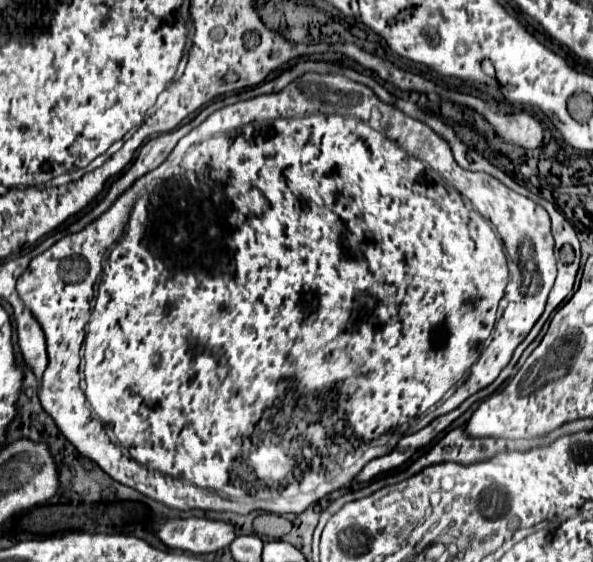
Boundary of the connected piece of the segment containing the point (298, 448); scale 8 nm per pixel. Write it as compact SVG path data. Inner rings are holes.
M304 73L302 77L294 79L290 85L286 85L286 89L282 89L282 91L278 91L278 93L260 95L260 97L254 97L254 99L248 99L248 101L240 101L240 103L228 105L228 107L224 107L224 109L212 113L204 123L200 123L196 129L192 129L186 137L182 137L182 139L178 141L178 145L174 147L174 151L168 155L166 161L164 161L158 169L154 169L152 170L152 173L147 173L138 179L126 193L122 193L122 195L116 199L116 203L114 203L104 215L100 215L96 221L92 221L86 229L82 229L82 231L78 231L78 233L72 233L72 235L66 235L66 237L60 239L58 243L66 243L66 245L52 245L48 251L44 251L44 253L40 253L38 257L34 257L34 259L30 261L28 269L24 271L24 275L18 279L18 281L22 281L22 297L20 297L20 299L26 303L26 307L30 307L30 311L34 313L34 317L38 319L38 323L42 325L44 335L46 335L48 367L46 367L46 371L44 371L44 375L42 375L42 379L40 379L40 393L38 393L40 403L42 403L44 411L56 421L60 433L66 435L66 439L68 439L74 447L78 447L78 451L80 451L86 459L98 463L98 467L104 469L114 481L118 481L118 483L122 483L122 485L126 485L126 487L132 487L132 489L136 489L138 493L146 495L146 497L152 497L152 499L156 499L156 501L162 501L162 503L166 503L168 507L182 509L182 511L188 511L188 509L202 509L202 511L232 511L232 513L240 513L240 515L246 515L246 513L250 513L250 511L266 511L266 513L282 513L282 515L286 515L286 513L296 513L296 515L298 515L298 513L302 513L310 503L322 499L324 495L328 495L328 493L332 493L332 491L336 491L336 489L346 487L346 485L362 471L362 467L364 467L368 461L372 461L372 459L376 459L376 457L382 457L382 455L390 453L390 449L394 449L394 445L398 445L398 441L404 437L404 431L406 431L408 427L407 433L414 433L427 426L435 418L441 416L442 413L444 413L444 411L442 411L442 404L434 409L430 409L430 407L436 405L440 399L444 398L449 389L457 386L456 389L454 389L454 393L452 393L452 395L446 399L446 403L444 403L446 413L452 411L452 409L456 409L466 397L470 397L470 395L482 391L484 387L488 387L488 385L500 375L500 371L508 365L508 361L510 361L514 349L524 341L524 337L530 333L530 329L534 327L534 323L540 319L540 315L542 315L542 311L544 311L544 305L546 305L546 299L548 299L548 293L550 293L550 289L552 289L552 285L554 285L554 279L556 279L554 237L552 237L552 231L550 231L550 217L548 217L548 213L546 213L546 209L544 209L542 205L538 205L536 201L524 197L524 195L520 195L520 193L516 193L516 191L512 191L512 189L508 189L504 183L500 183L496 177L492 177L492 175L488 175L488 173L464 171L464 169L454 161L452 151L450 151L450 145L448 145L440 135L436 135L428 125L424 125L424 123L420 123L420 121L416 121L416 119L404 115L404 113L402 113L400 109L396 109L396 107L392 109L390 105L382 103L366 85L356 83L356 81L352 81L352 79L348 79L348 77L342 77L342 75L336 75L336 73L326 73L326 75L322 75L322 73ZM410 131L412 131L412 133L418 133L418 145L412 147L412 149L410 149L410 145L406 143ZM258 237L266 237L266 245L254 245L254 241L258 241ZM112 243L116 243L116 245L114 245L112 253L108 255L108 261L104 263L102 270L102 265L100 265L100 263L102 263L102 257L104 257L104 253L108 251L108 247L110 247ZM99 277L100 285L98 285L98 295L96 295L95 305L90 315L90 299L94 298L93 288ZM82 341L84 341L84 361L86 361L86 367L84 367L86 384L85 395L84 391L80 391L80 373L78 373L78 365L80 365L80 345L82 345ZM86 397L91 408L98 417L102 419L102 423L104 423L106 427L112 429L112 433L114 433L118 445L120 445L132 459L126 457L126 455L122 453L122 449L120 449L118 445L114 445L114 443L110 441L110 437L104 433L104 427L102 427L98 421L94 421L94 419L90 417L90 409L88 409Z

